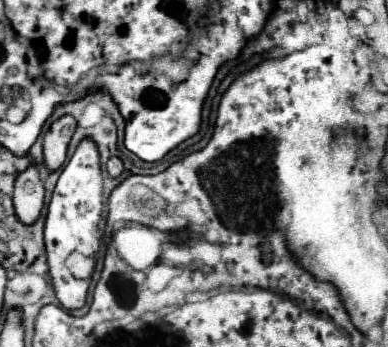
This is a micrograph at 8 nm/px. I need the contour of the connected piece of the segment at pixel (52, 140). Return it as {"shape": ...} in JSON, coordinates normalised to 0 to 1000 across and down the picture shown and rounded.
{"shape":[[[162,331],[147,349],[137,349],[131,372],[116,383],[111,406],[111,447],[116,447],[116,481],[126,493],[142,493],[162,476],[173,452],[173,418],[188,395],[198,354],[183,331]]]}

